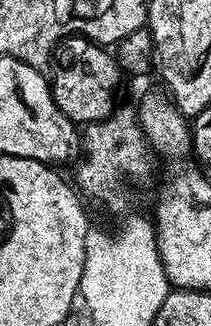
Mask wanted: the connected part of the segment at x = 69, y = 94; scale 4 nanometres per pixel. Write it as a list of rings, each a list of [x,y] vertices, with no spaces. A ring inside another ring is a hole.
[[[70,36],[57,43],[51,59],[51,89],[55,104],[75,124],[102,122],[111,116],[117,102],[123,71],[114,51],[84,36]]]

